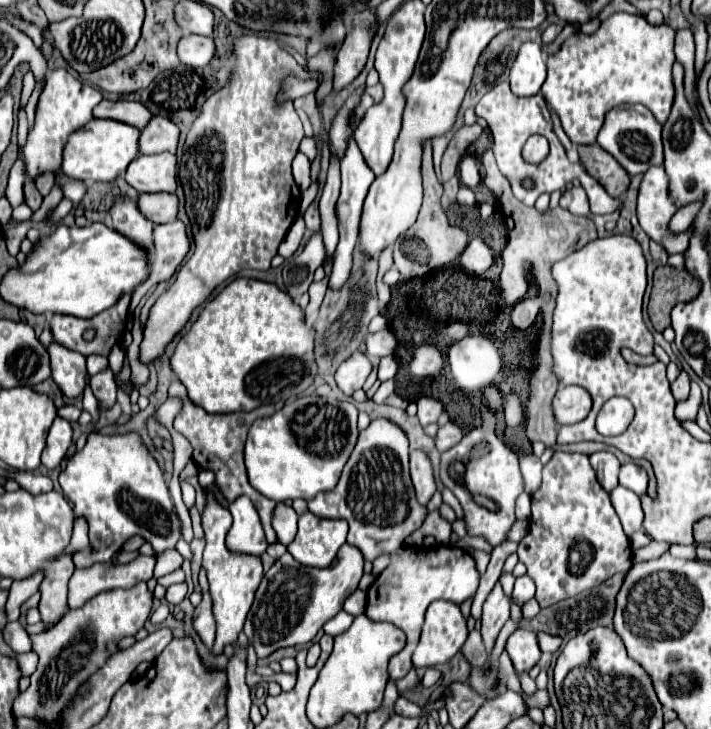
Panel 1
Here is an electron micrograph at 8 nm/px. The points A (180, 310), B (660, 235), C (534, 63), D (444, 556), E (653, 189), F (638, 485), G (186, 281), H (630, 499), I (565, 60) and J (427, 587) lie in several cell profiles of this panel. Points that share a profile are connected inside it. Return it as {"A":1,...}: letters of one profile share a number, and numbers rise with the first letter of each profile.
{"A":1,"B":2,"C":3,"D":4,"E":2,"F":5,"G":1,"H":6,"I":7,"J":4}

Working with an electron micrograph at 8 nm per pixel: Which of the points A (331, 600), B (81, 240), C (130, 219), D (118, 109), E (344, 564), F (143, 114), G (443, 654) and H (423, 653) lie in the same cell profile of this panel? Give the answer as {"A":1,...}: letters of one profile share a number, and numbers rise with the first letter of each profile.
{"A":1,"B":2,"C":3,"D":4,"E":1,"F":4,"G":5,"H":5}

